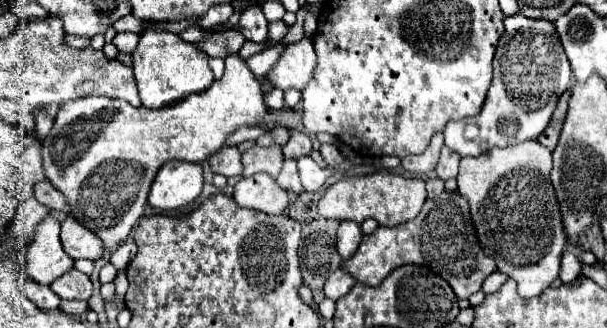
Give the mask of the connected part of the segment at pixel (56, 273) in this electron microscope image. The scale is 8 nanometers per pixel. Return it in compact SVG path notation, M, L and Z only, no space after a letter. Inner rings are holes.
M52 216L38 224L36 238L28 248L26 276L38 284L52 284L56 278L66 274L74 260L66 256L60 244L60 222Z

